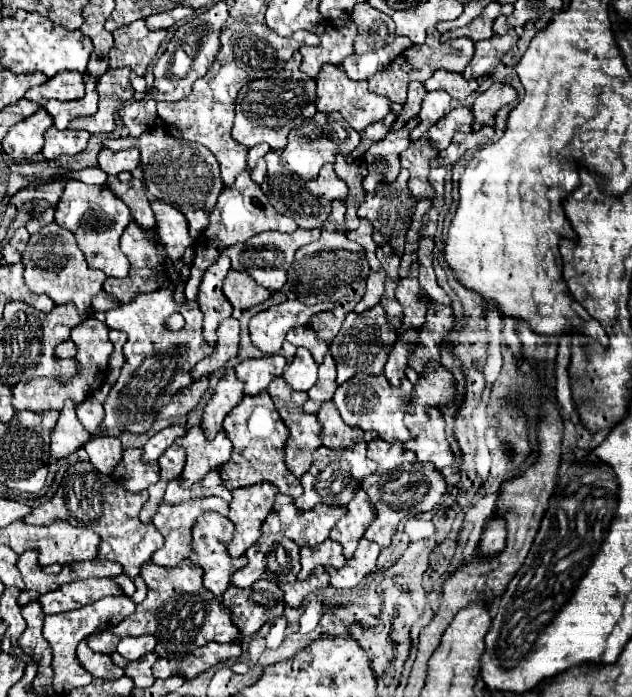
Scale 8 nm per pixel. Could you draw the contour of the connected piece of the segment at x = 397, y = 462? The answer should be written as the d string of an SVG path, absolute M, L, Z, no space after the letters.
M377 438L367 444L366 455L368 459L377 463L377 474L384 474L400 468L402 462L405 462L405 454L407 454L407 450L400 442L389 444L381 438Z

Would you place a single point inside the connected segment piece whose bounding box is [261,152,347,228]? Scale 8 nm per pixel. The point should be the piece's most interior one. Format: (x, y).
(309, 203)

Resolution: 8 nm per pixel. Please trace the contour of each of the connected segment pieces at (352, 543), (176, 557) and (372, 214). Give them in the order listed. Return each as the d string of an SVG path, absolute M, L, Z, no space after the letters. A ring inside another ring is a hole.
M357 490L353 500L347 504L347 514L331 530L331 538L343 544L347 558L351 558L353 552L357 550L357 544L363 538L367 526L373 522L373 518L375 518L373 504L369 502L363 490Z
M211 496L211 498L201 498L201 500L191 500L191 502L183 502L183 504L175 504L175 506L171 506L171 504L161 504L159 506L159 510L157 510L157 514L153 516L153 524L155 524L155 528L163 534L163 538L165 538L165 546L161 548L161 550L157 550L153 556L151 556L151 560L155 562L155 564L159 564L159 566L165 566L165 568L173 568L173 566L177 566L181 560L187 560L193 552L193 548L191 548L191 528L193 528L193 520L197 520L197 516L203 516L205 512L217 512L217 514L221 514L221 516L229 516L229 504L227 502L223 502L221 498L215 498L215 496Z
M401 170L401 174L397 176L397 180L393 184L385 184L385 188L379 185L375 191L367 192L365 200L359 206L359 216L369 218L373 222L373 238L375 238L375 242L377 244L393 244L395 250L403 250L405 234L409 230L409 224L411 224L411 214L413 214L415 204L417 204L417 200L413 198L413 194L407 188L407 178L409 178L409 172ZM399 200L405 200L405 202L399 202ZM395 244L399 244L399 246L395 246Z

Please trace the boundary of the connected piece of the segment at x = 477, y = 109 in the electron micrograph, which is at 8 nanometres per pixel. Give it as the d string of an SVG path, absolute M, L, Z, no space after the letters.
M493 84L489 90L481 92L473 102L473 130L477 132L485 124L493 124L493 118L499 108L515 102L517 92L507 84Z

